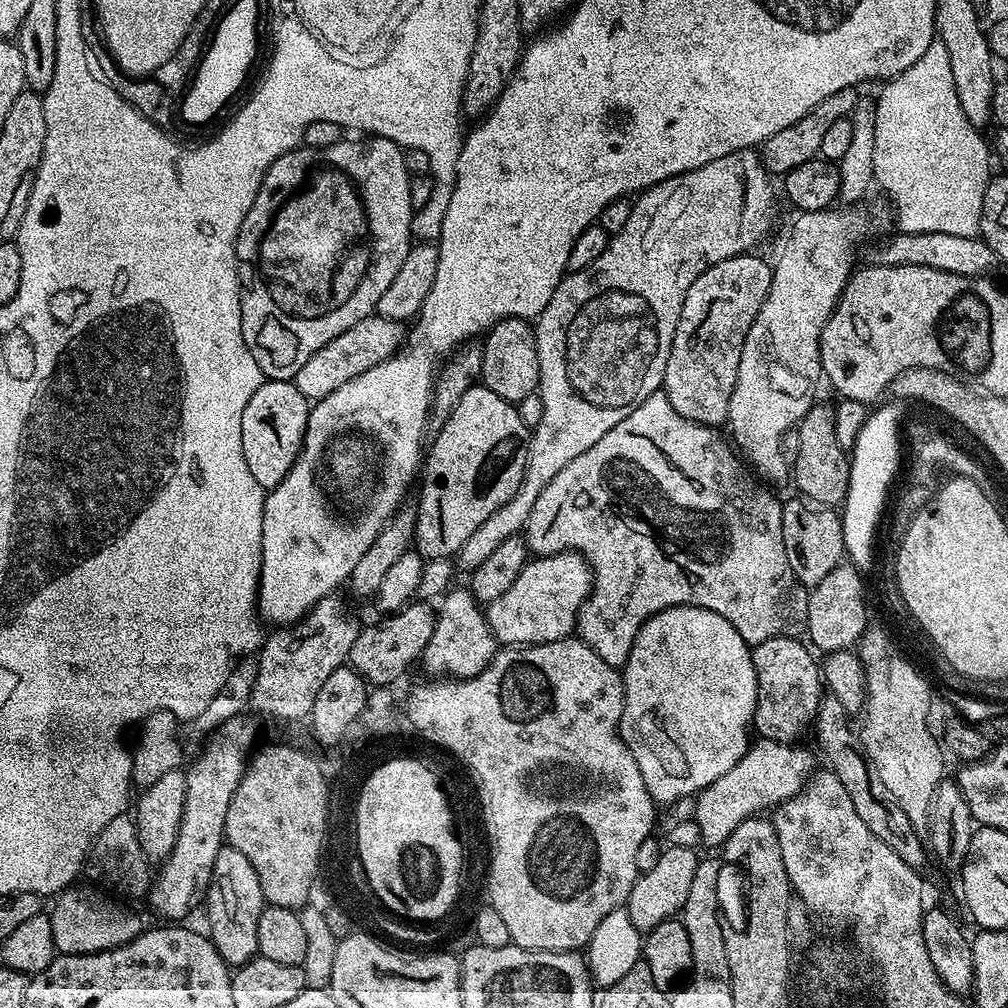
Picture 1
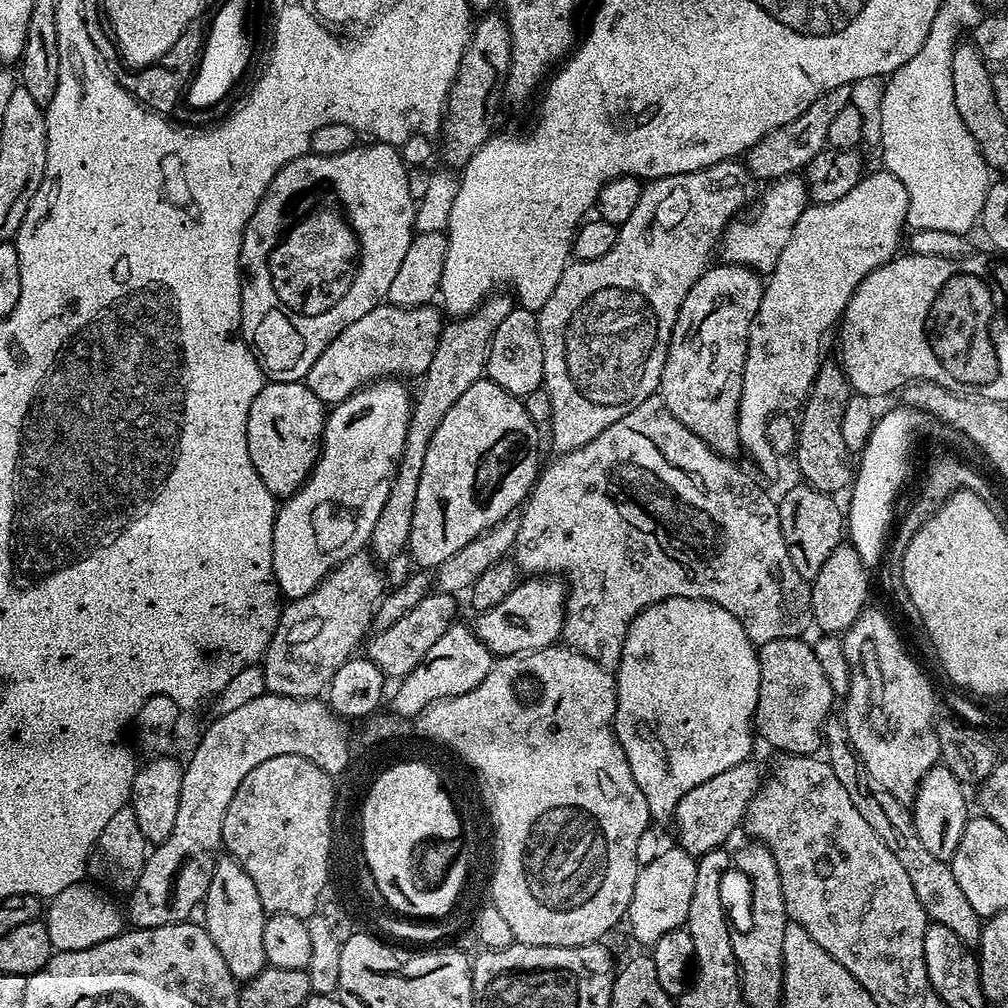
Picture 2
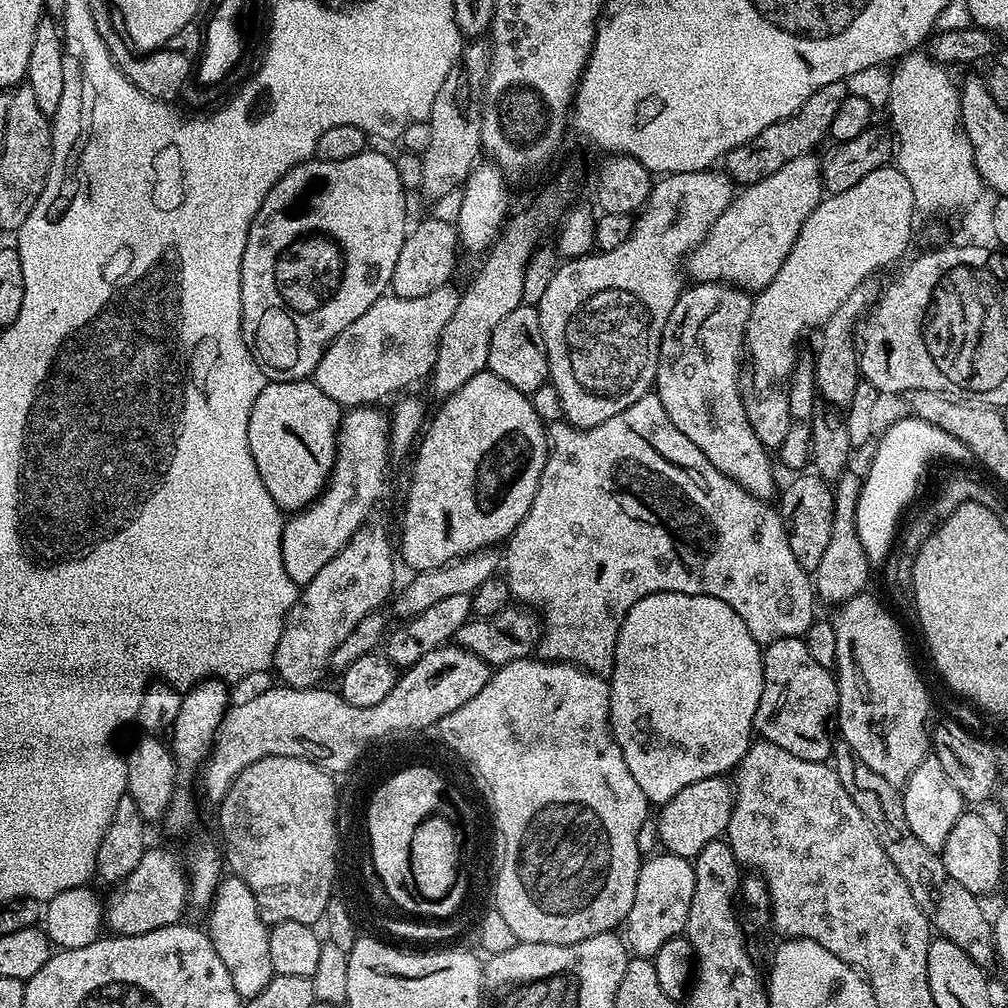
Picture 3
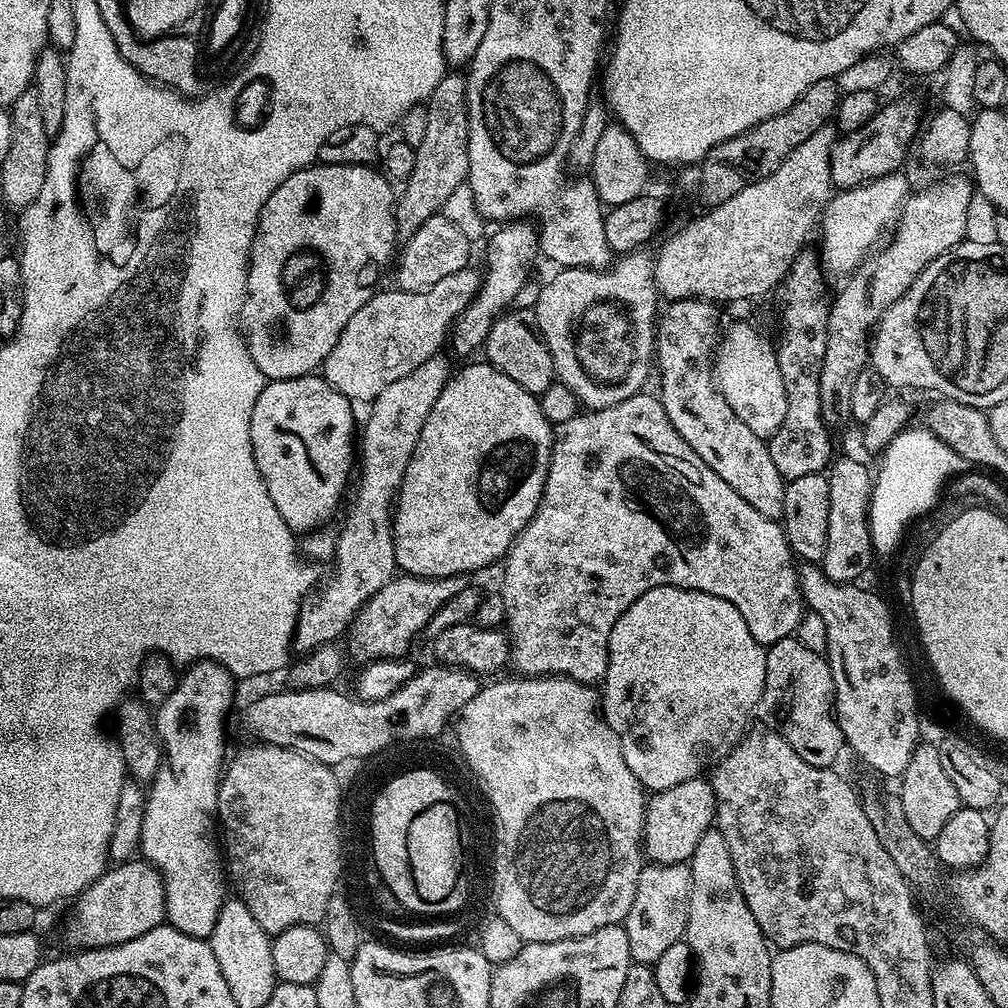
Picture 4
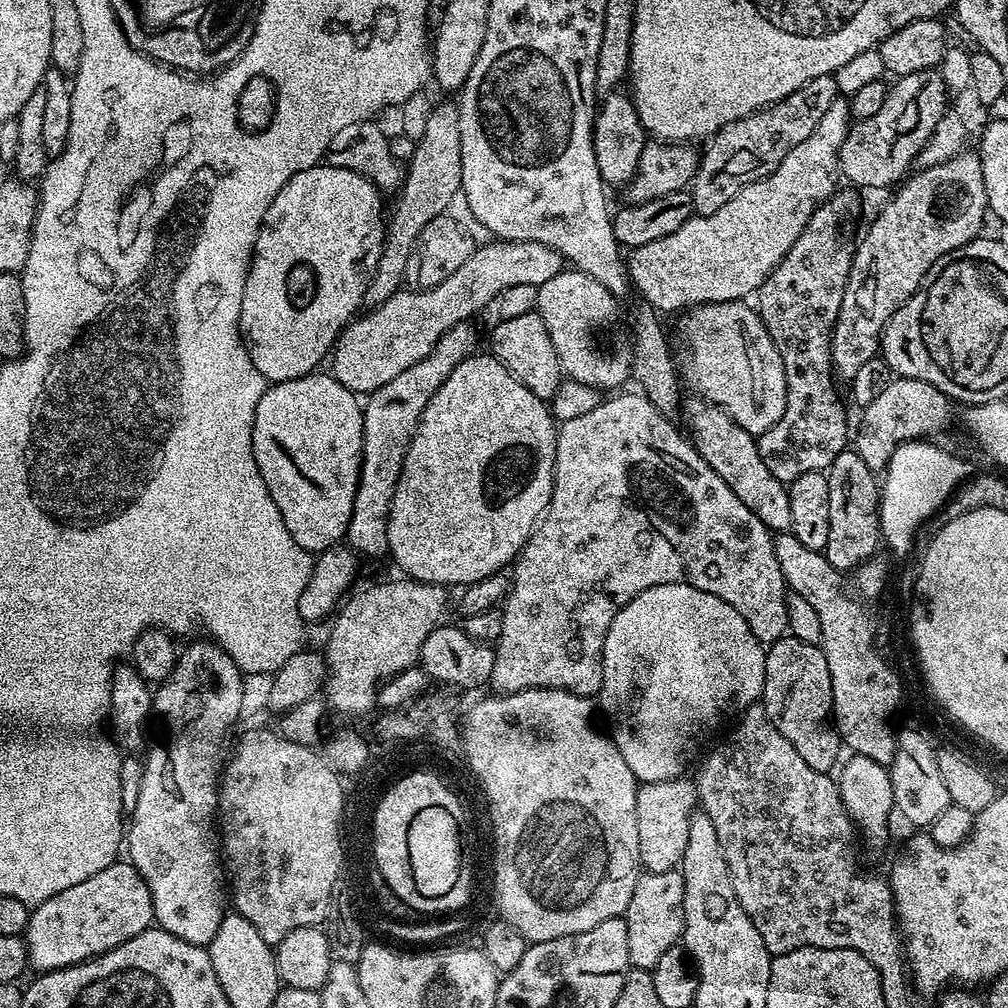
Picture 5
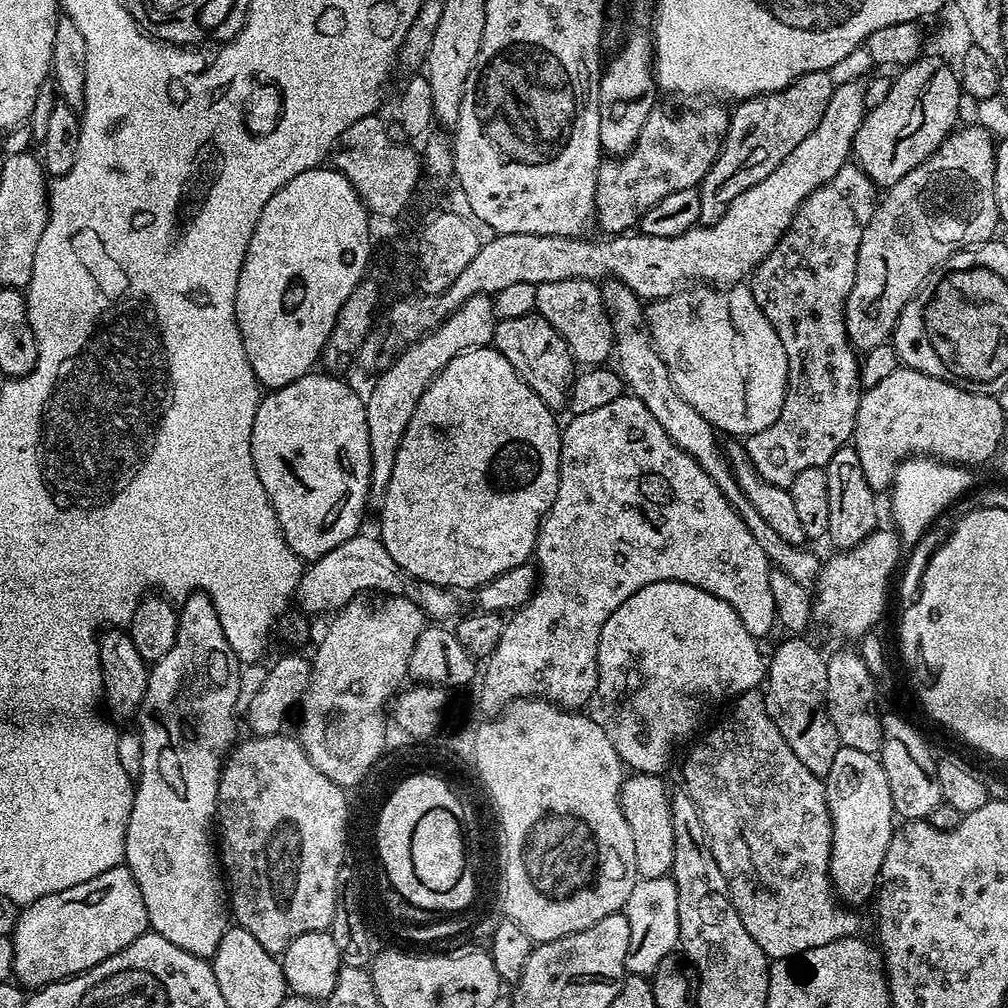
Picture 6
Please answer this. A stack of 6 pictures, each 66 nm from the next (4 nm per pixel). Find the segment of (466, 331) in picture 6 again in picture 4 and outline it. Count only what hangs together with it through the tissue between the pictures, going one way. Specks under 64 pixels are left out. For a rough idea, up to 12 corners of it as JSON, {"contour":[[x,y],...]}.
{"contour":[[431,356],[370,401],[332,577],[292,648],[339,641],[397,575],[392,517],[454,367]]}

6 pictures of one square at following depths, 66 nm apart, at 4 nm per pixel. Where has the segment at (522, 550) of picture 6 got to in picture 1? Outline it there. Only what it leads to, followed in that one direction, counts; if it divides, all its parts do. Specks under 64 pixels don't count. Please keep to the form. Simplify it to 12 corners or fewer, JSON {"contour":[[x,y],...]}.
{"contour":[[473,386],[422,460],[415,551],[452,558],[518,490],[530,429]]}

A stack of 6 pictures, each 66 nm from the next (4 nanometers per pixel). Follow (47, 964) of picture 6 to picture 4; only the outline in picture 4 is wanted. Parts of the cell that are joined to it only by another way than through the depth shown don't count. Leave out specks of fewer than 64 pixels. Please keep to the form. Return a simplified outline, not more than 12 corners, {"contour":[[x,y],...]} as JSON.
{"contour":[[147,860],[105,870],[75,897],[73,949],[109,948],[165,923]]}

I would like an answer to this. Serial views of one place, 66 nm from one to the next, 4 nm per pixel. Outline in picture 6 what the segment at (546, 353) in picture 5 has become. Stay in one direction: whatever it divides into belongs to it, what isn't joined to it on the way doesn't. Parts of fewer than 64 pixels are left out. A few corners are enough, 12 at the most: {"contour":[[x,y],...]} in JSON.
{"contour":[[538,314],[497,319],[492,344],[553,410],[574,361]]}

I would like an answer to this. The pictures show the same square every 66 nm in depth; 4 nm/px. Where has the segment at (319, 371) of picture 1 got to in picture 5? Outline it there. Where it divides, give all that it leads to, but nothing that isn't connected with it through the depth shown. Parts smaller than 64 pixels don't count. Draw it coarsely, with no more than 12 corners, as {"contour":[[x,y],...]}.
{"contour":[[493,239],[341,332],[331,375],[371,394],[514,286],[561,271],[542,242]]}

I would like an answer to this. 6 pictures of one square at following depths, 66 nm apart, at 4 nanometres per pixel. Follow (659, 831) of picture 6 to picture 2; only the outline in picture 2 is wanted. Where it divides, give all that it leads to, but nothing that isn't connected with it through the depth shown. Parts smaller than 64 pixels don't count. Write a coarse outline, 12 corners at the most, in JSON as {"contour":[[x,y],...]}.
{"contour":[[746,759],[684,795],[679,847],[727,845],[762,783]]}

